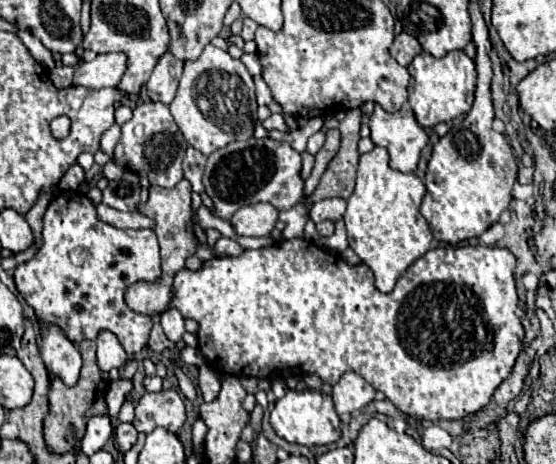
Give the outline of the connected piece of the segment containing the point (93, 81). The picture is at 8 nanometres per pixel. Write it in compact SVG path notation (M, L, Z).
M100 53L94 61L84 63L74 73L72 85L84 85L92 89L118 87L126 65L128 57L124 57L124 53Z

